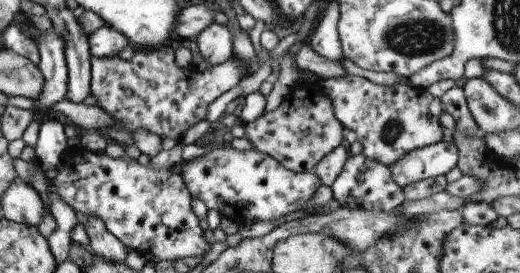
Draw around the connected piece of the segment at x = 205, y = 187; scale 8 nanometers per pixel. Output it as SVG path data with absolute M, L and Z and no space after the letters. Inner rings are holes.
M223 146L207 152L198 159L187 161L177 169L191 197L200 199L207 209L214 209L220 216L227 217L237 224L270 221L275 228L286 226L286 215L298 213L321 184L314 171L290 171L273 157L260 153L256 148L250 151L236 151L232 146Z

